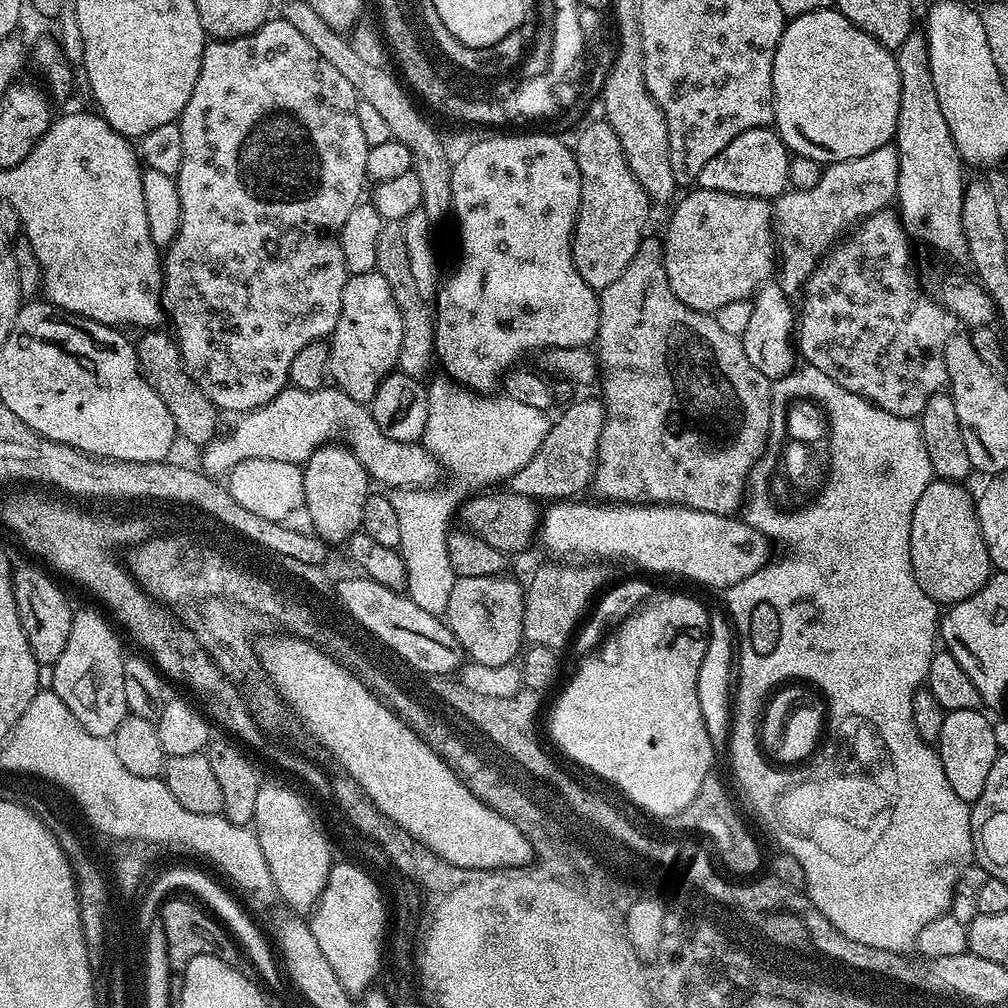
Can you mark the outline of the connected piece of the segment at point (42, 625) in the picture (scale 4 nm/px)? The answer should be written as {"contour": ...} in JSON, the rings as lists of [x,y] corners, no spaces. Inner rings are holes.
{"contour":[[[24,564],[17,572],[15,569],[11,573],[12,586],[16,593],[16,609],[22,622],[22,630],[26,634],[26,642],[30,642],[30,650],[37,664],[53,665],[62,650],[66,650],[66,638],[70,638],[74,608],[73,605],[68,605],[63,590],[51,580],[53,577],[43,567],[32,564]]]}

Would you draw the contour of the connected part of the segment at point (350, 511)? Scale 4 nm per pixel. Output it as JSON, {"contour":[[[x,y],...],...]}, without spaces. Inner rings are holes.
{"contour":[[[329,442],[318,449],[302,465],[304,469],[304,506],[308,520],[313,524],[315,535],[327,540],[329,545],[343,545],[356,532],[361,531],[362,506],[370,494],[368,471],[358,462],[347,446]],[[316,527],[316,528],[315,528]]]}

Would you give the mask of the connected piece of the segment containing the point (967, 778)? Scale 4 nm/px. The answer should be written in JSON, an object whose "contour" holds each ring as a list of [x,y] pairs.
{"contour":[[[980,710],[945,712],[942,734],[938,741],[942,770],[946,770],[946,782],[950,782],[954,794],[958,794],[958,798],[962,798],[969,806],[975,804],[986,787],[990,766],[994,766],[998,755],[993,721],[987,720],[982,713]]]}

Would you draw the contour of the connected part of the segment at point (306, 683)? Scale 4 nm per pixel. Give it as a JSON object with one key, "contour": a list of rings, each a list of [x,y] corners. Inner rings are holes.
{"contour":[[[284,634],[280,637],[282,637],[281,640],[276,640],[273,644],[265,646],[264,656],[262,652],[263,671],[268,671],[272,675],[272,678],[270,678],[271,683],[278,689],[280,696],[286,701],[287,707],[289,709],[292,707],[296,711],[297,718],[312,731],[313,738],[341,764],[339,767],[345,773],[352,776],[354,782],[358,784],[381,814],[385,815],[388,819],[392,819],[396,826],[408,832],[416,842],[424,847],[428,847],[433,854],[440,856],[447,863],[452,863],[454,866],[470,868],[520,868],[524,864],[532,863],[534,859],[532,848],[525,844],[524,840],[521,840],[520,833],[516,832],[516,829],[511,824],[505,823],[500,817],[494,816],[492,812],[488,812],[488,809],[485,807],[480,807],[480,804],[472,799],[472,796],[468,795],[464,788],[459,788],[456,783],[455,773],[448,772],[444,765],[440,764],[440,760],[432,756],[432,753],[428,752],[427,748],[424,748],[424,745],[420,744],[419,740],[412,736],[412,731],[403,725],[403,722],[400,721],[396,713],[372,689],[368,688],[363,680],[360,680],[351,670],[344,668],[340,661],[326,652],[325,649],[316,647],[310,641],[302,640],[296,634]]]}

